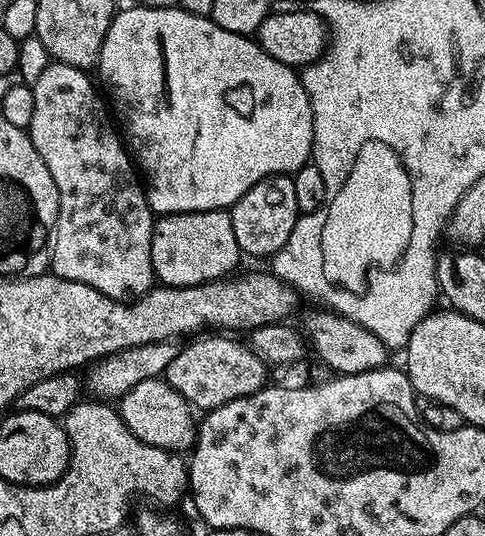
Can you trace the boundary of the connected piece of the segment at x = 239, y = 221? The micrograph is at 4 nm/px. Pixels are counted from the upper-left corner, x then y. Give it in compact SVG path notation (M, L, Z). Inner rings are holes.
M273 175L254 183L242 199L230 206L234 223L234 239L238 239L241 254L252 257L270 259L290 239L290 231L294 231L294 223L300 218L297 196L294 195L294 181L288 175Z

